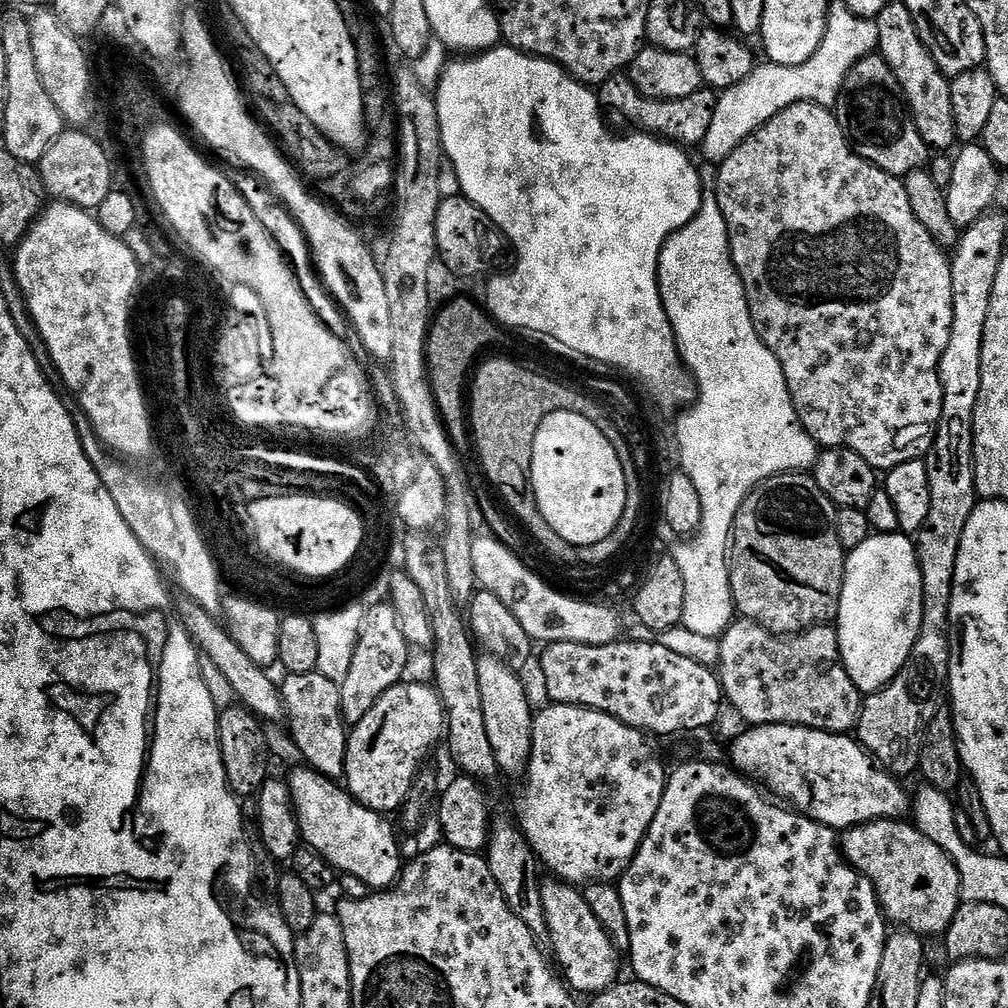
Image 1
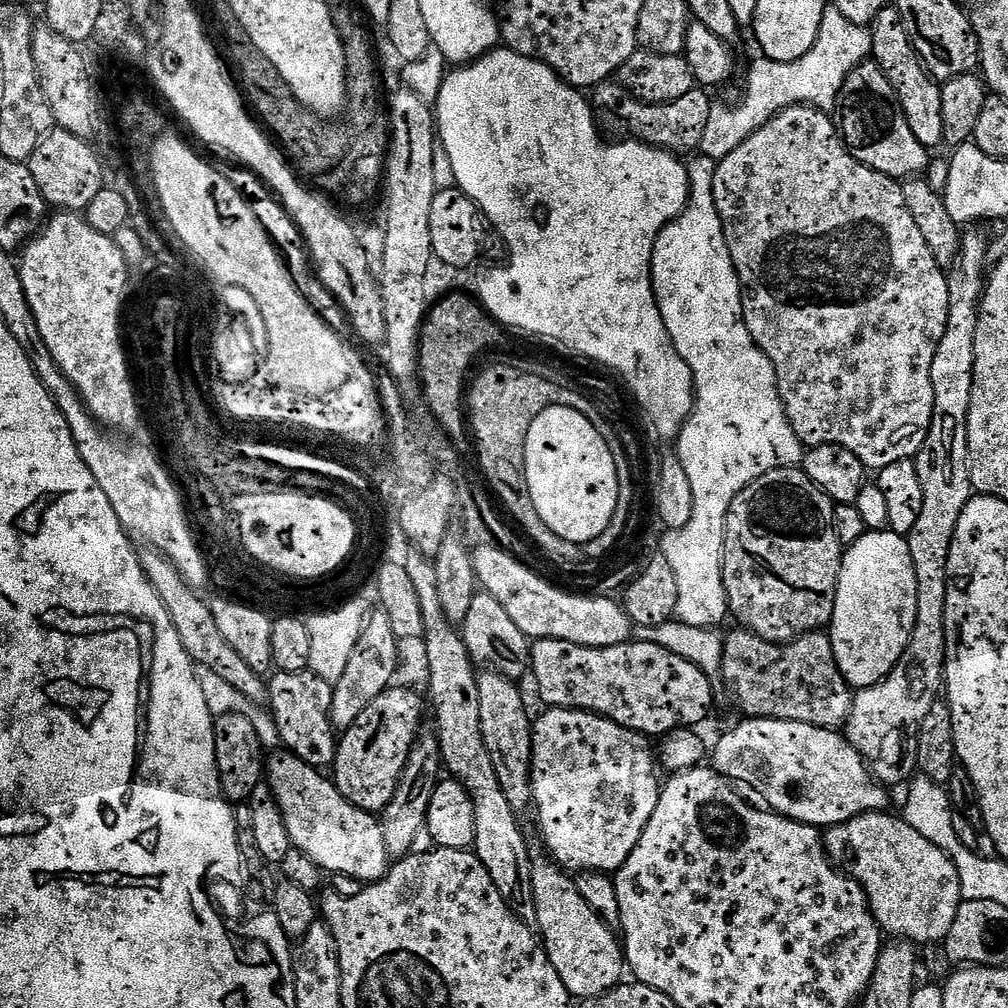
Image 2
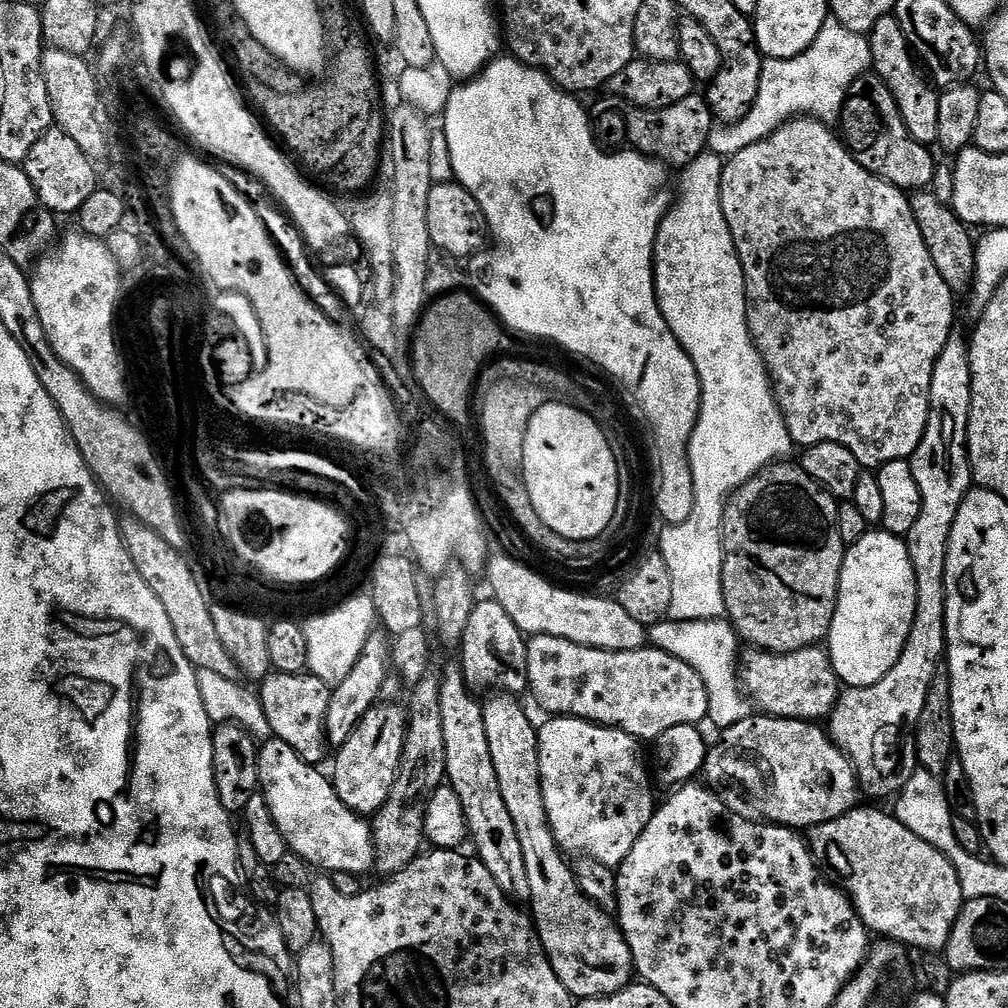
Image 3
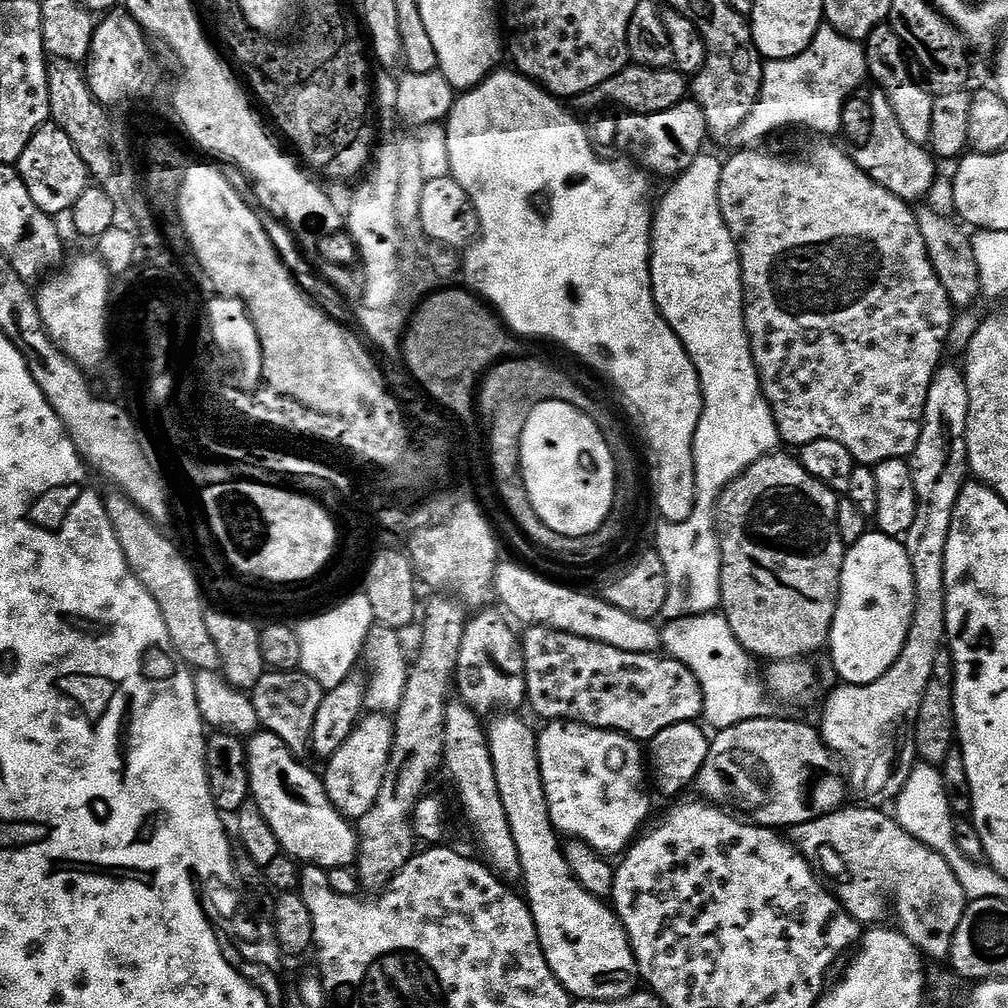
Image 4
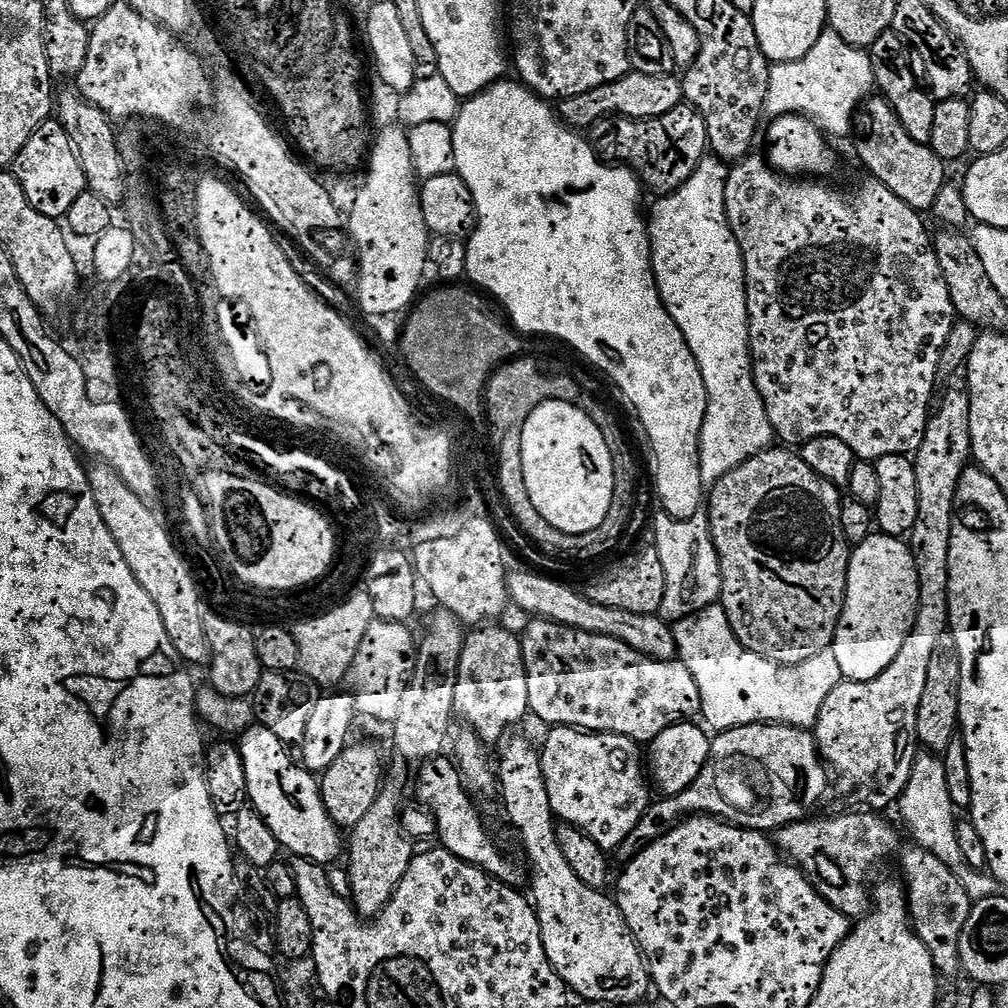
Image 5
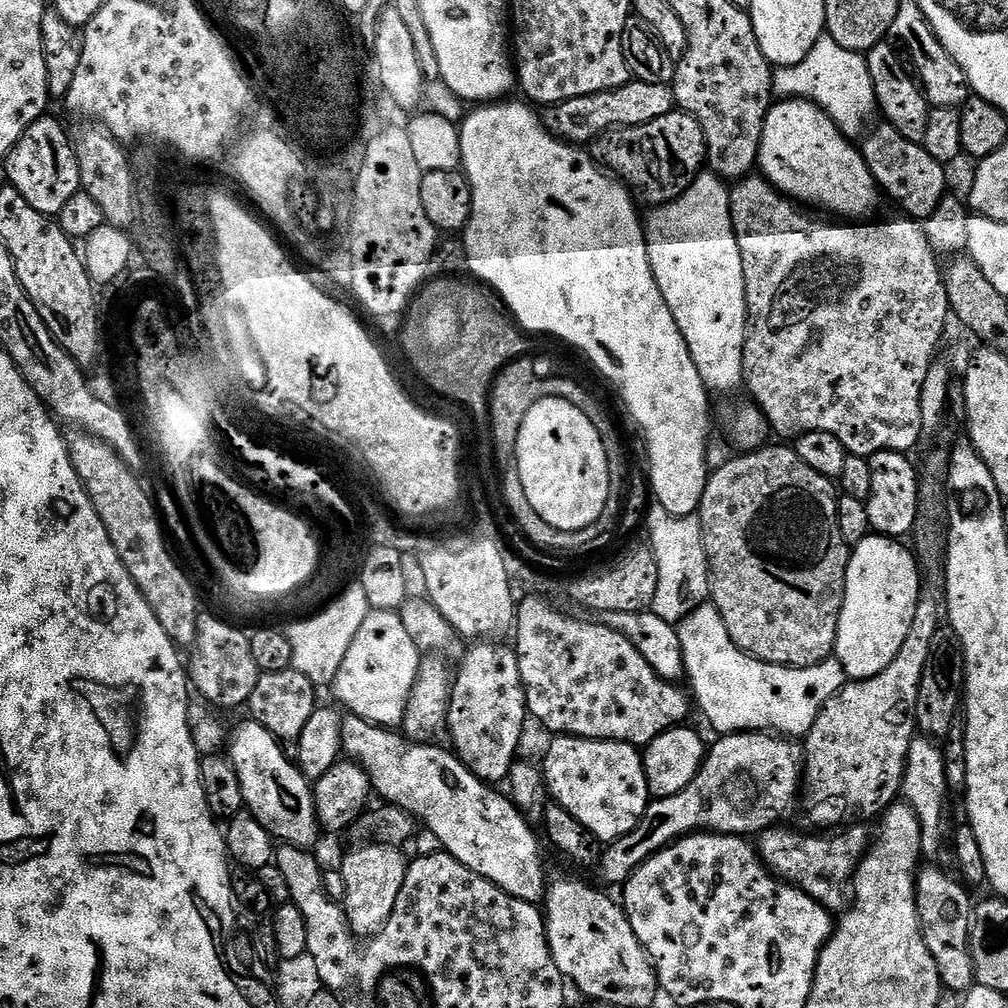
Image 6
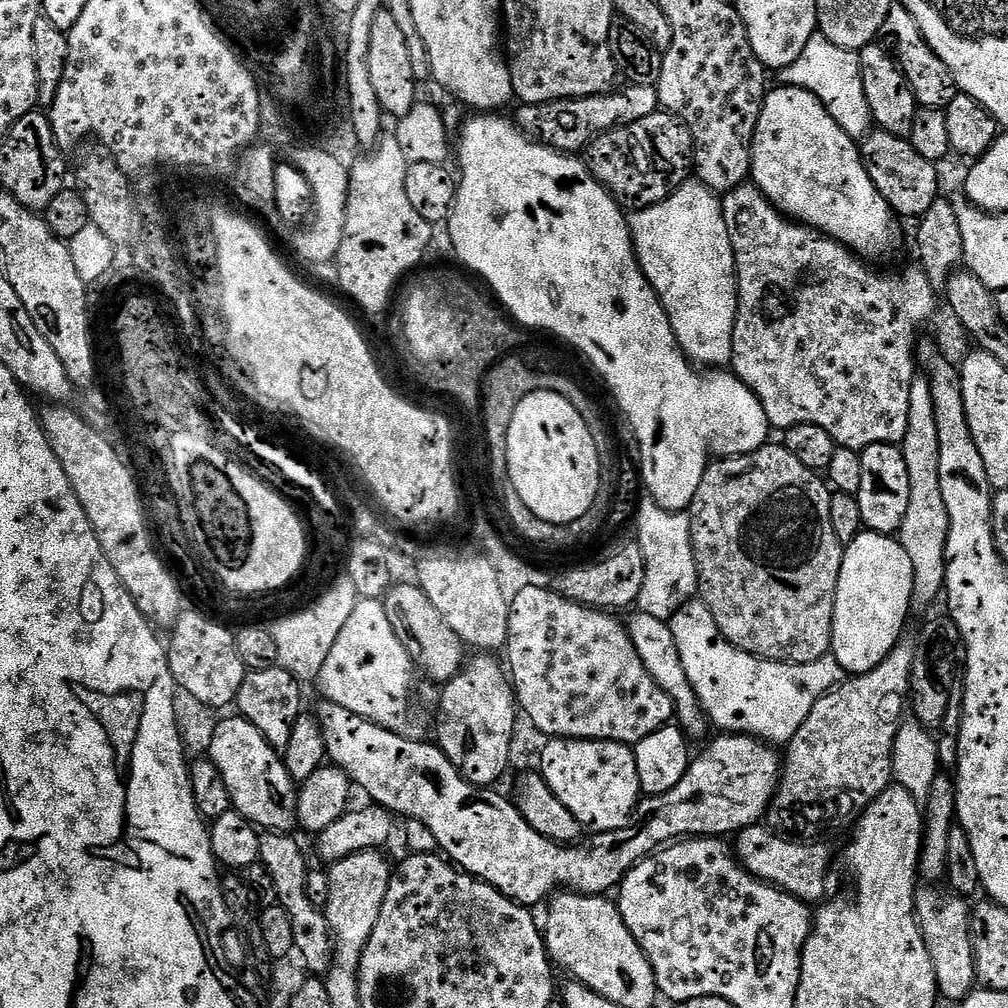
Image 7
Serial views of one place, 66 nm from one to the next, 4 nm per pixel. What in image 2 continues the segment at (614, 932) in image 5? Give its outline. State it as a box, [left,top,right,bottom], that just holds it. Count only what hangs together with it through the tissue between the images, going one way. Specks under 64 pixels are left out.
[477,670,626,998]

